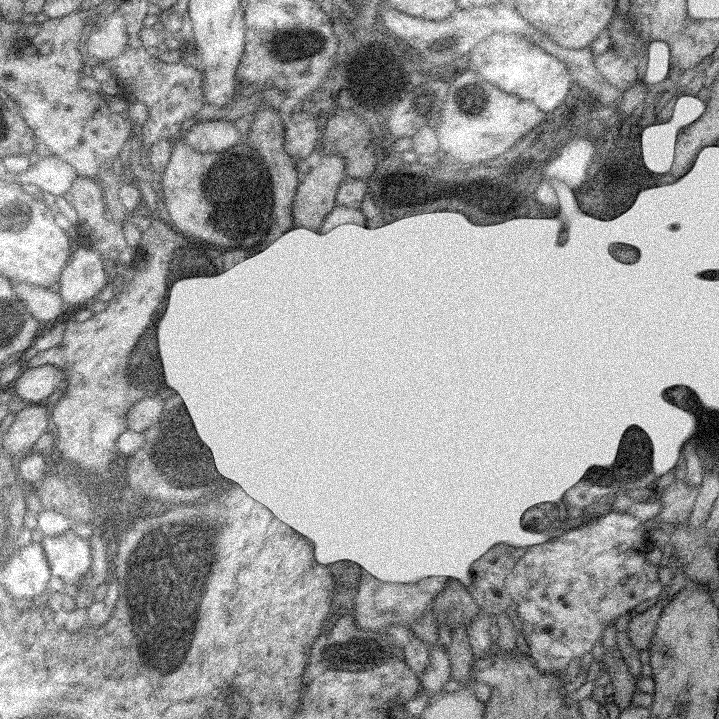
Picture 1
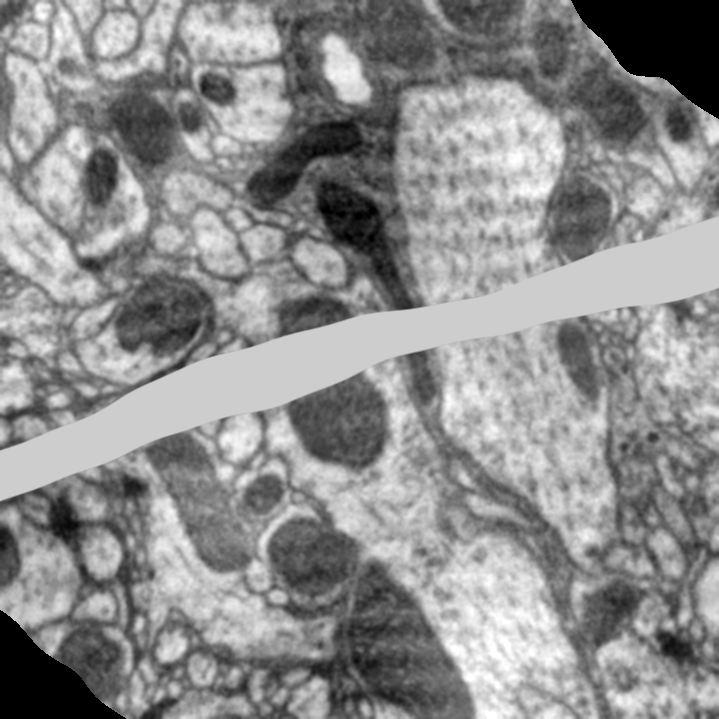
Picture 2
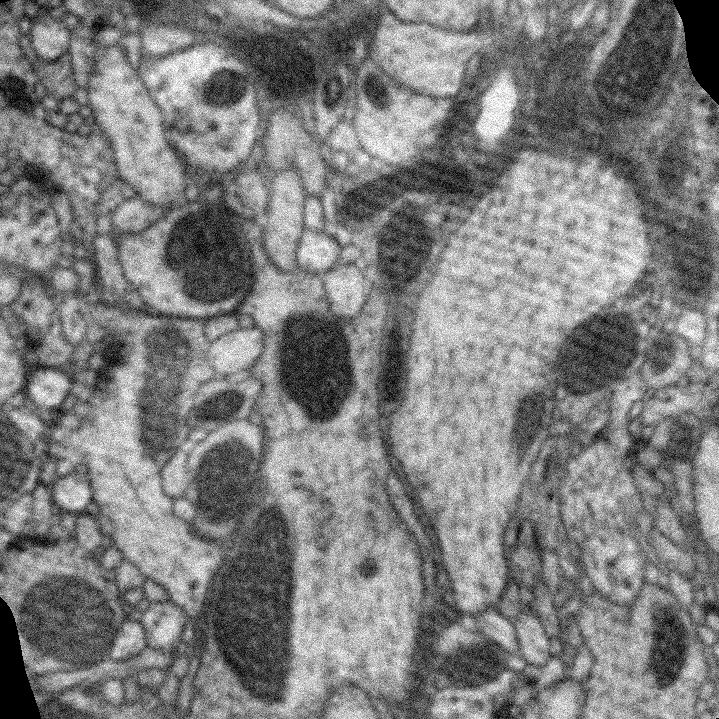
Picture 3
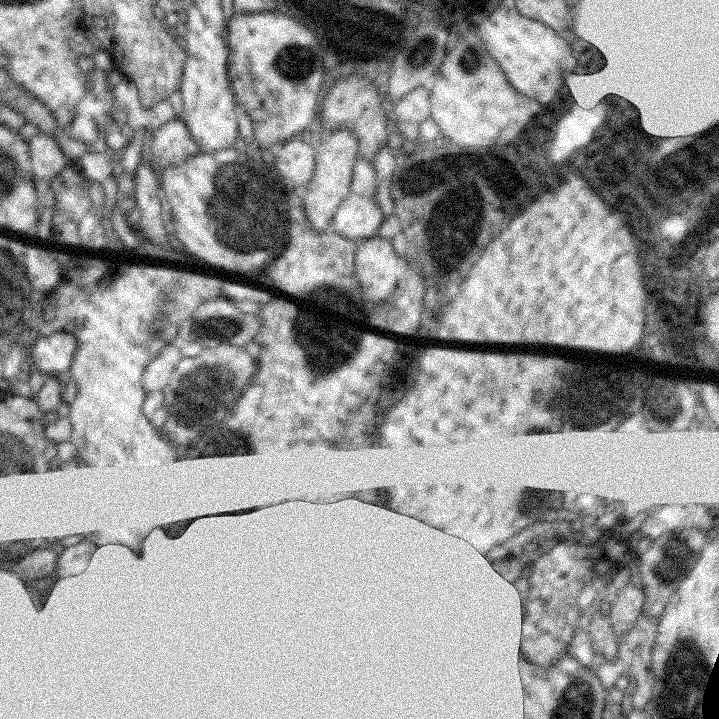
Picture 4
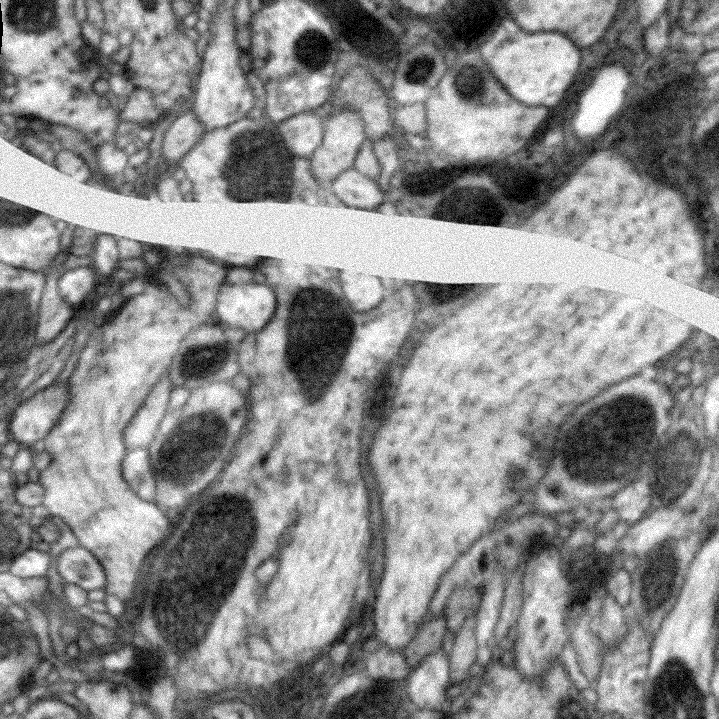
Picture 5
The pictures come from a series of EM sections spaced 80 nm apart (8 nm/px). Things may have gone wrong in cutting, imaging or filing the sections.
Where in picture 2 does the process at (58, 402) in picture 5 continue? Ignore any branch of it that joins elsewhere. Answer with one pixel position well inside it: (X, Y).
(170, 647)

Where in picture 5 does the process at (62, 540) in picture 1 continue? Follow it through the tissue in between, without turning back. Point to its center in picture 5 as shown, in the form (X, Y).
(80, 570)

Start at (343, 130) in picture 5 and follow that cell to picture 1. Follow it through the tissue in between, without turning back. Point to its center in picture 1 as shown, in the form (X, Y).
(316, 196)

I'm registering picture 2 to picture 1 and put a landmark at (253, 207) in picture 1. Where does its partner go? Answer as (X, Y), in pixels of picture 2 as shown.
(179, 312)

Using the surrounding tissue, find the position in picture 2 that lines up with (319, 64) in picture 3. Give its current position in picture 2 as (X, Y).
(161, 93)

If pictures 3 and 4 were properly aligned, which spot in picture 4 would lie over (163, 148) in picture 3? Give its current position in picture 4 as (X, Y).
(225, 88)

